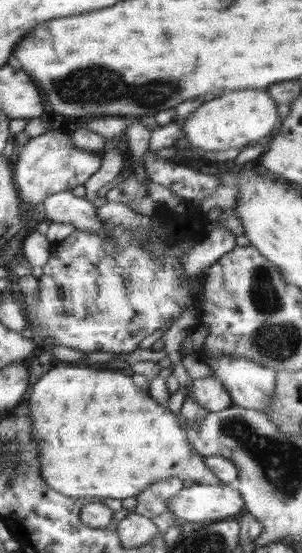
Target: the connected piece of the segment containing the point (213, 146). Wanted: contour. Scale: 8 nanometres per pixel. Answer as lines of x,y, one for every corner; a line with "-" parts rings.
240,89
226,91
203,102
188,118
184,118
182,129
191,146
198,150
228,150
248,147
268,136
280,125
277,102
265,89

